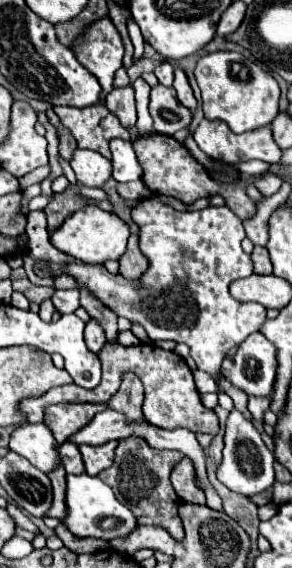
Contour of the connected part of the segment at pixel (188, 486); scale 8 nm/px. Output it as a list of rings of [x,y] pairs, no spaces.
[[[182,457],[176,467],[170,473],[170,481],[172,487],[176,491],[176,495],[186,501],[186,503],[196,503],[196,505],[204,505],[206,497],[204,491],[200,491],[194,483],[194,465],[190,463],[188,457]]]

